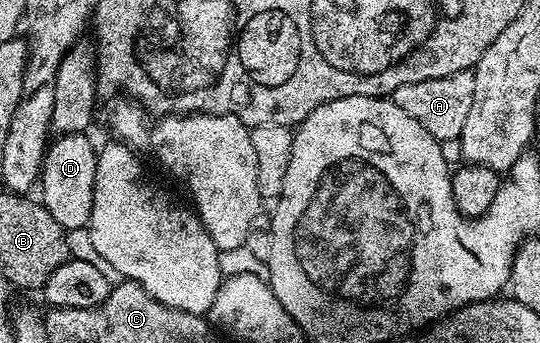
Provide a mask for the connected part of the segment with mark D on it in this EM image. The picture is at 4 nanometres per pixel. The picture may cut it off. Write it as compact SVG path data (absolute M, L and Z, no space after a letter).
M61 134L48 145L47 154L43 158L43 172L41 175L41 201L49 216L57 220L63 229L74 232L88 225L91 221L91 209L93 208L93 180L97 176L97 146L90 142L87 134Z

